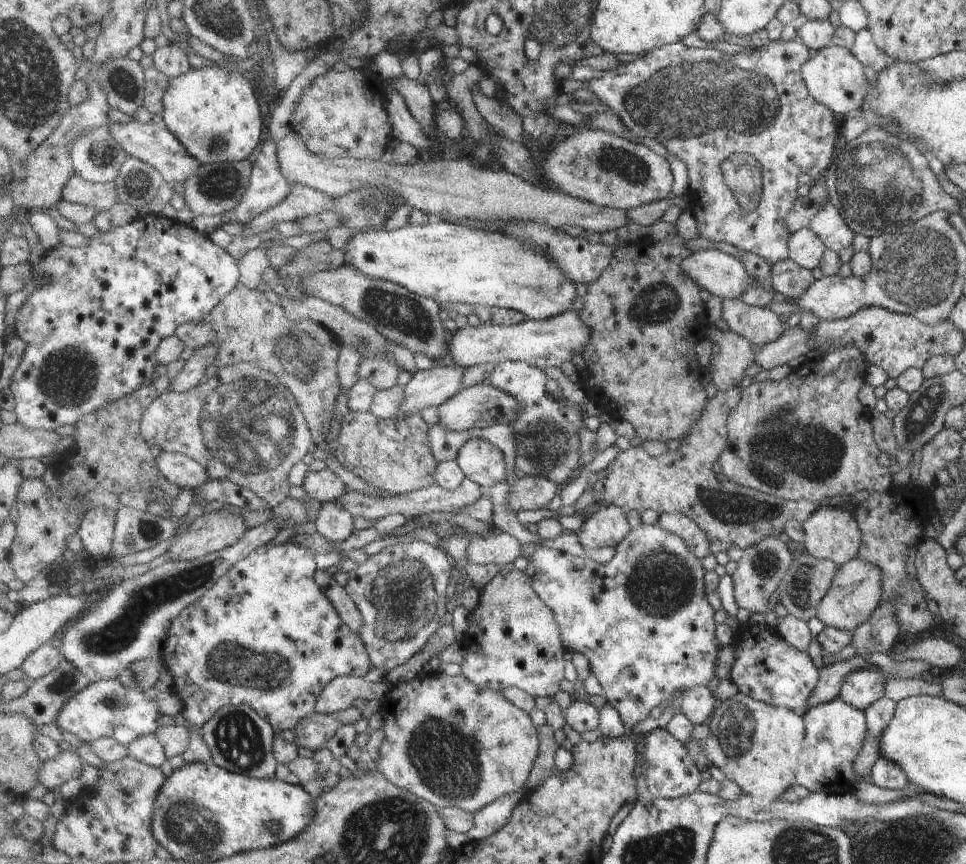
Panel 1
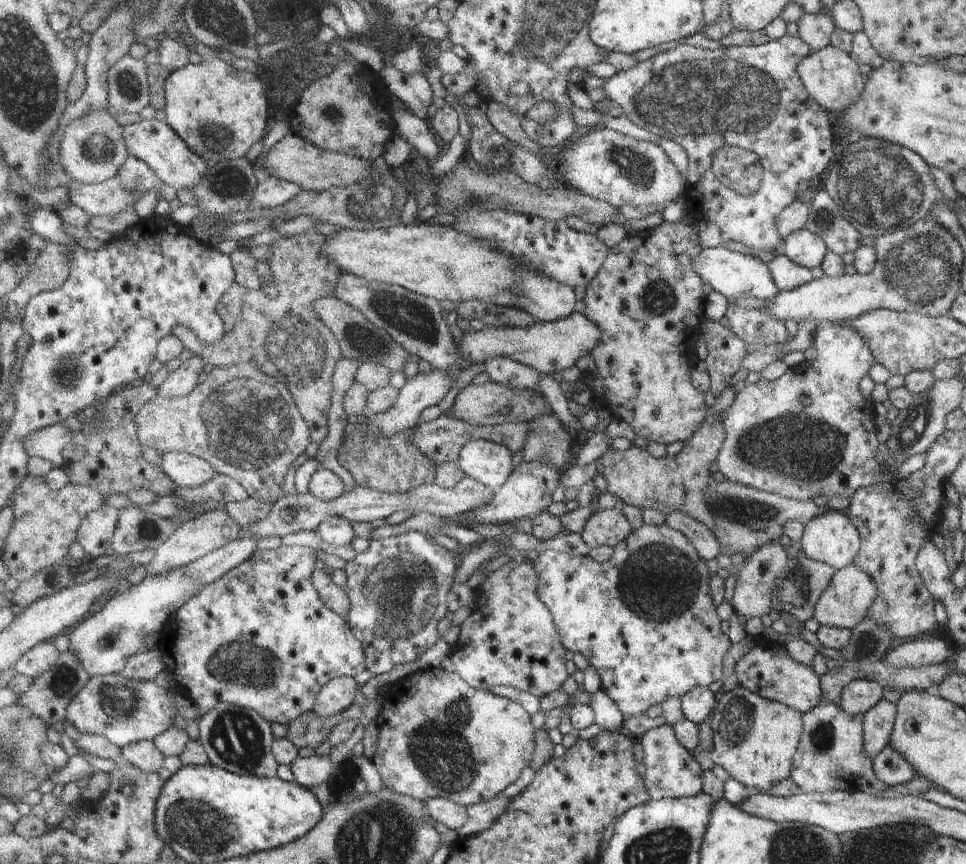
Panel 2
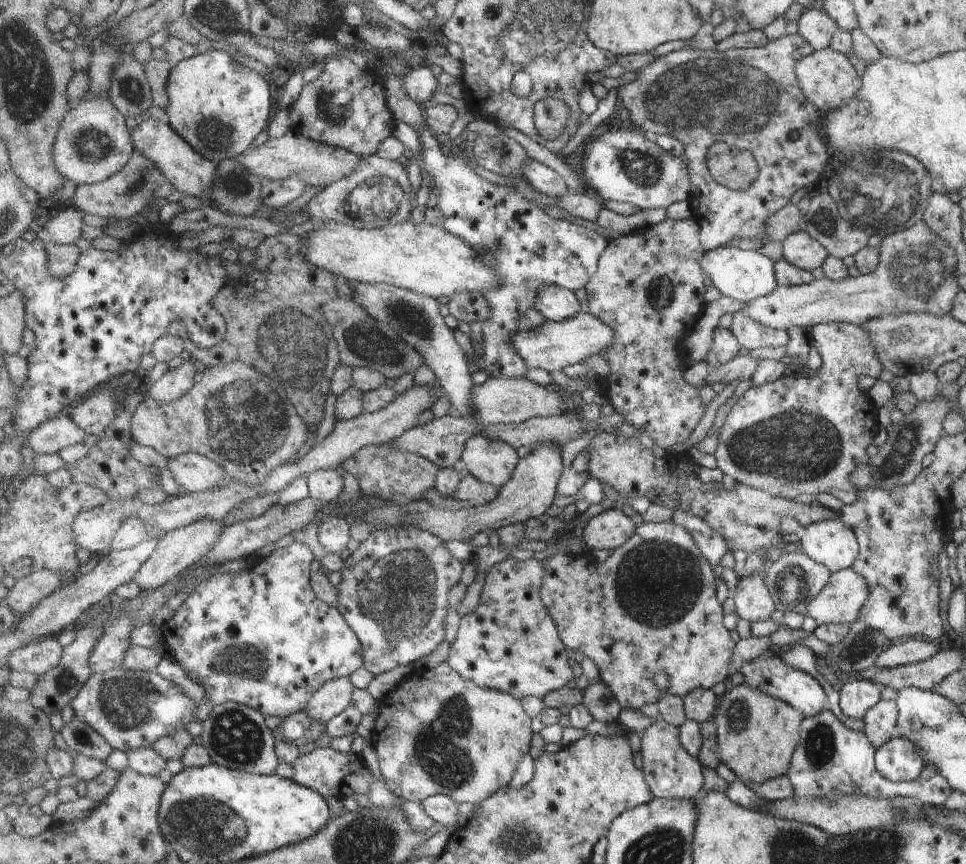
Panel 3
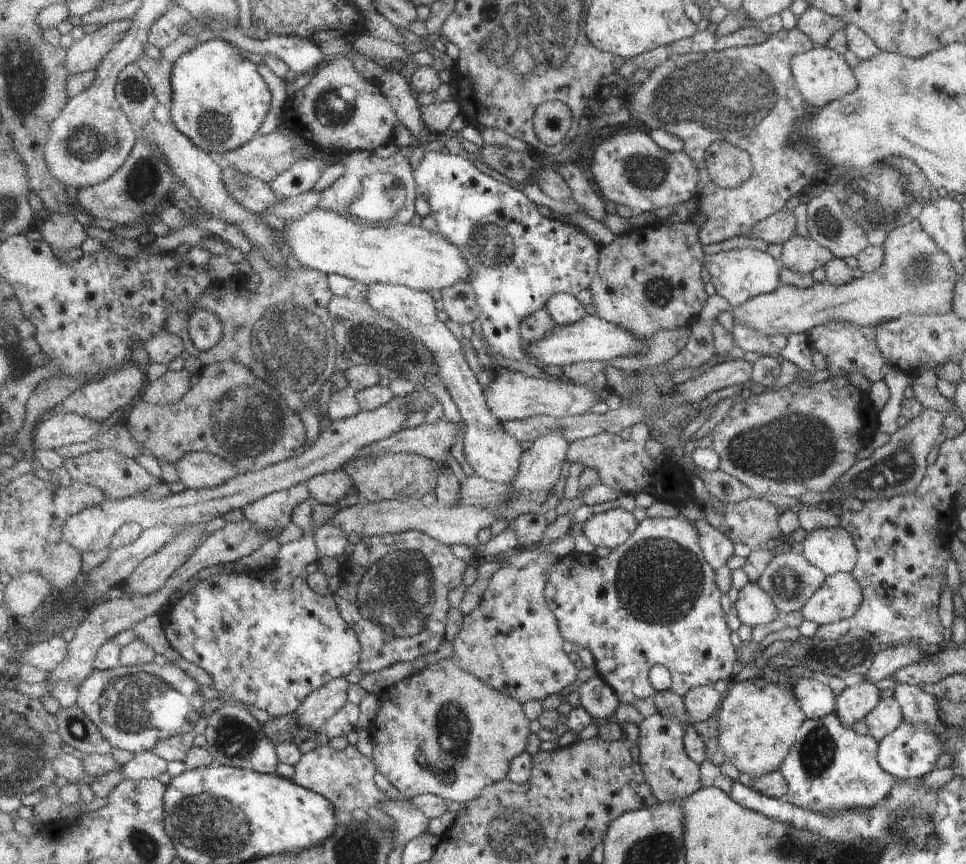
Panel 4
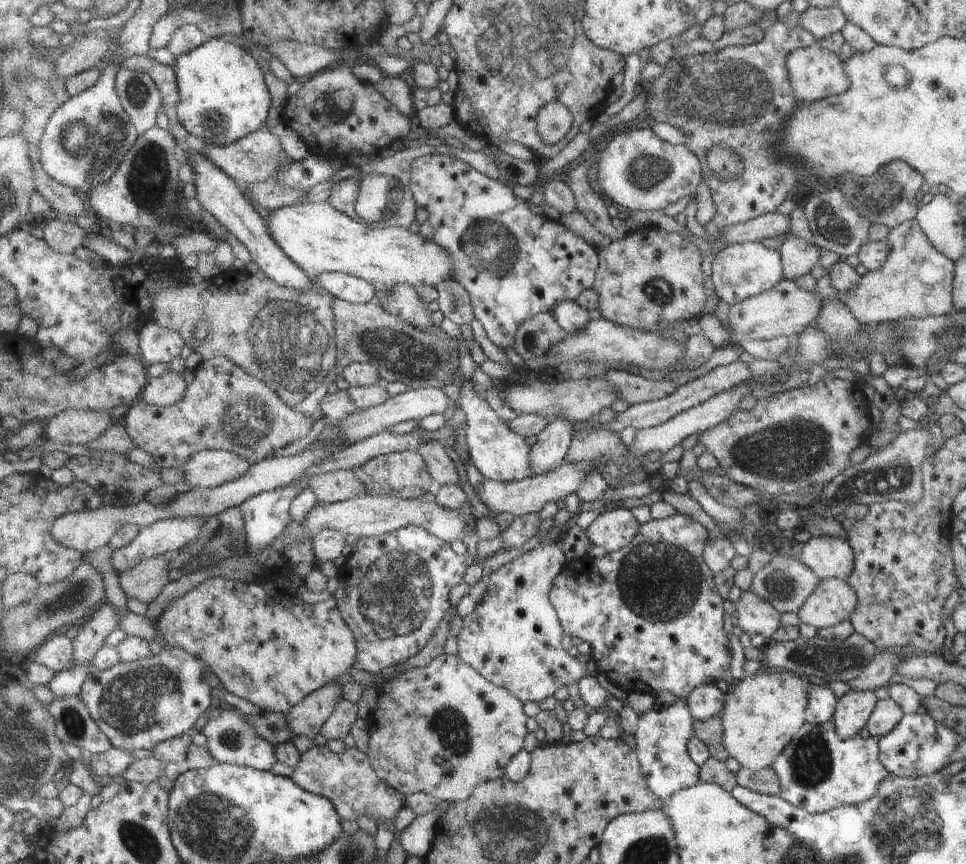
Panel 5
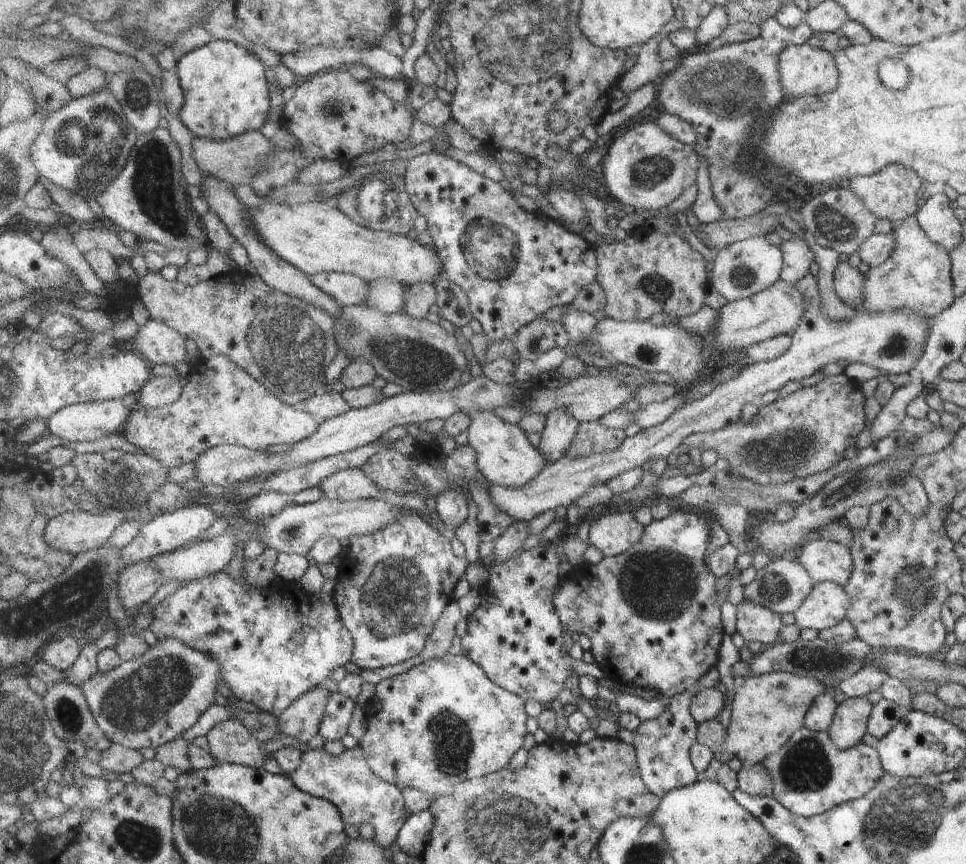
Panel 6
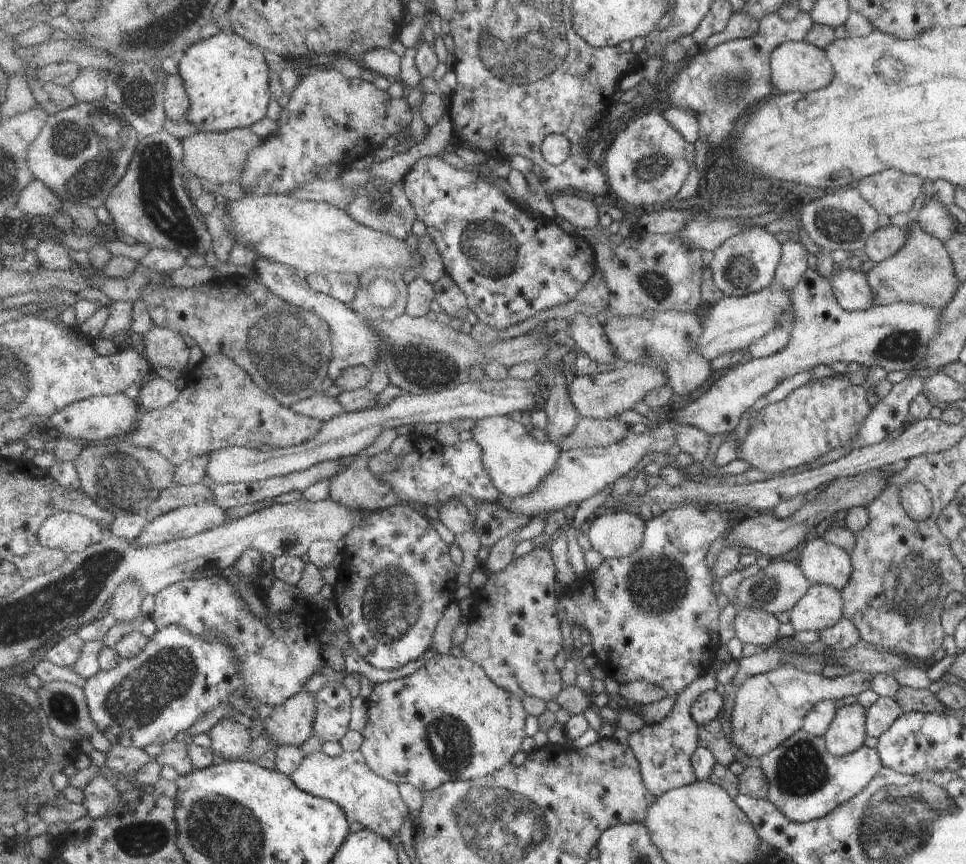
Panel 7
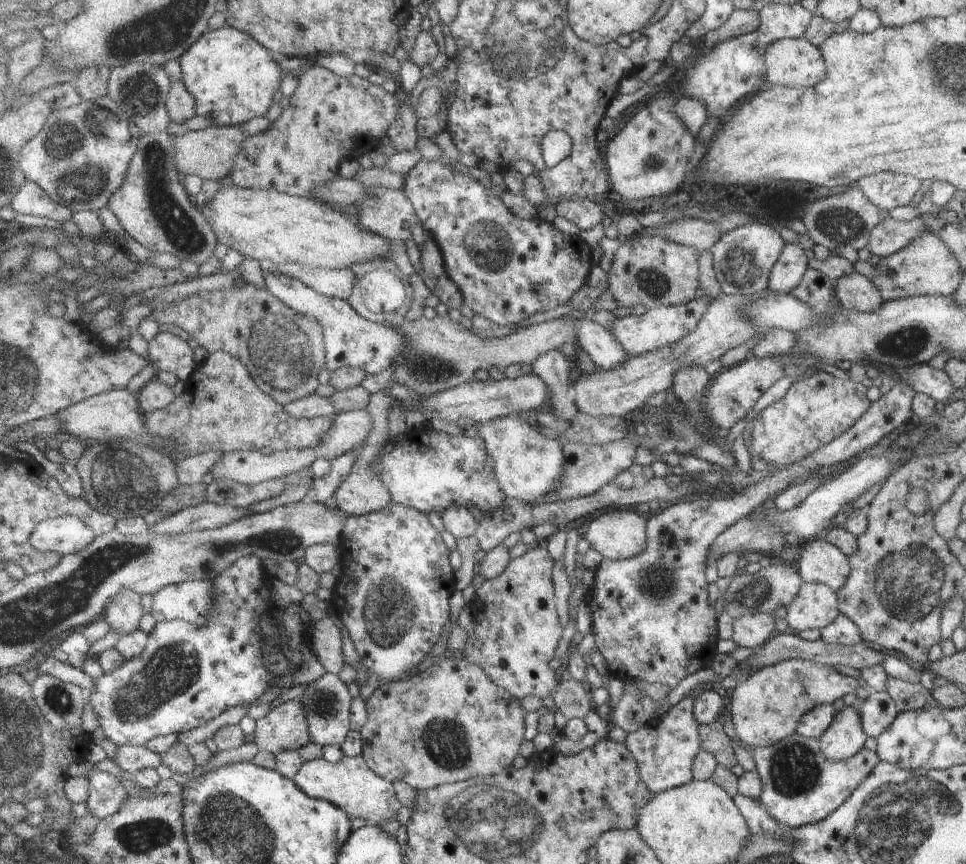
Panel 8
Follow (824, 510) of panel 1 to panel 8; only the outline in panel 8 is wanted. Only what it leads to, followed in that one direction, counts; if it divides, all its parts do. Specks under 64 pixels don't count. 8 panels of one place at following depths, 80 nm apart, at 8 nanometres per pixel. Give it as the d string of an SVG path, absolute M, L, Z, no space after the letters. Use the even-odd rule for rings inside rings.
M811 539L799 547L796 574L804 582L825 584L836 593L845 585L850 569L848 558L824 540Z

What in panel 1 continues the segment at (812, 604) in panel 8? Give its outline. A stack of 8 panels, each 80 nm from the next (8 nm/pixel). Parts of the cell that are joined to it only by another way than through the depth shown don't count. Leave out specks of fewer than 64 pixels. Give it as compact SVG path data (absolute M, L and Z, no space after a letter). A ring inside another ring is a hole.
M853 557L836 568L825 596L817 605L816 618L825 627L851 632L865 622L876 609L880 600L881 583L881 571L878 571L874 564Z

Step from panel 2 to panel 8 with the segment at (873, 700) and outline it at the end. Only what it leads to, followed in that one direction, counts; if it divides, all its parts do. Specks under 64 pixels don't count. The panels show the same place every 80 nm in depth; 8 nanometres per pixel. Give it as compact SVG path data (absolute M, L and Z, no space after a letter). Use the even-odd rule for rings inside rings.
M855 705L844 706L834 714L831 724L821 734L818 748L821 756L827 758L827 761L839 762L855 756L863 749L865 739Z

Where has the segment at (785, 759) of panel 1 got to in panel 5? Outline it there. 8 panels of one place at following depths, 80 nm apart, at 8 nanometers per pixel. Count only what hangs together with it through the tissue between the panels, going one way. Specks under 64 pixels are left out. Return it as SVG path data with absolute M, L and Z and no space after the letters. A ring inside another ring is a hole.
M791 673L744 675L735 681L725 695L724 711L721 712L722 745L726 753L733 760L737 760L741 767L752 771L767 768L778 757L778 754L787 746L797 729L805 723L803 712L805 708L806 690L811 685L802 677Z

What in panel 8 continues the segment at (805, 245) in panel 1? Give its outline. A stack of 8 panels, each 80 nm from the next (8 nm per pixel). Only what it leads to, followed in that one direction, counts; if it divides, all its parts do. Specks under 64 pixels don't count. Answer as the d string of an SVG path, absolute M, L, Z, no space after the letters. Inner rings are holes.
M784 244L775 264L769 270L767 289L788 294L799 284L807 268L804 250L796 244Z

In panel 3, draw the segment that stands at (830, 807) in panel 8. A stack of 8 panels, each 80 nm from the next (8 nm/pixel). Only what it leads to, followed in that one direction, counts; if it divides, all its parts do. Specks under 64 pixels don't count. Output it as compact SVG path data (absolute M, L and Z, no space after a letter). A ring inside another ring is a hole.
M829 709L822 710L812 717L803 717L799 727L799 740L793 749L790 761L784 774L792 784L793 792L798 797L829 797L839 795L863 795L872 799L892 799L893 797L913 797L924 805L941 807L945 804L950 788L944 777L933 775L926 782L899 781L892 783L882 777L874 767L874 748L870 746L862 731L846 728Z

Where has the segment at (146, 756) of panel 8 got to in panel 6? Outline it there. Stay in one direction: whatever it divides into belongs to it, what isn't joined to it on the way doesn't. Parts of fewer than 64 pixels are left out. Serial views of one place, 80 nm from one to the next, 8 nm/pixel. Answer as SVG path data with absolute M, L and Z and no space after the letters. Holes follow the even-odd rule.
M112 743L100 754L97 765L111 777L127 779L129 773L135 770L145 759L139 752L127 747Z

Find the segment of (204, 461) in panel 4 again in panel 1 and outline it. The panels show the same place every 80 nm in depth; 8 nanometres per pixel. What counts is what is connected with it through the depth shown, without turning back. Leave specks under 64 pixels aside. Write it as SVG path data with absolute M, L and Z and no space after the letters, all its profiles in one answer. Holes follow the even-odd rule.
M162 451L157 457L157 466L171 483L192 490L199 489L211 480L207 469L183 453Z

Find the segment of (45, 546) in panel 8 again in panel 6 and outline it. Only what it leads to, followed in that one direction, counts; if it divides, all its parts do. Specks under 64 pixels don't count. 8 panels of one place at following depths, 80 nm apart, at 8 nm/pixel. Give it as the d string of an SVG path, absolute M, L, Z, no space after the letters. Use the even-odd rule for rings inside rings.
M147 503L129 508L126 511L121 509L112 509L106 506L105 510L99 513L89 513L87 511L67 511L52 518L47 523L45 529L46 541L56 549L80 555L92 550L100 549L109 544L113 533L122 522L125 521L141 521L142 523L153 520L155 516L151 516L151 508Z

